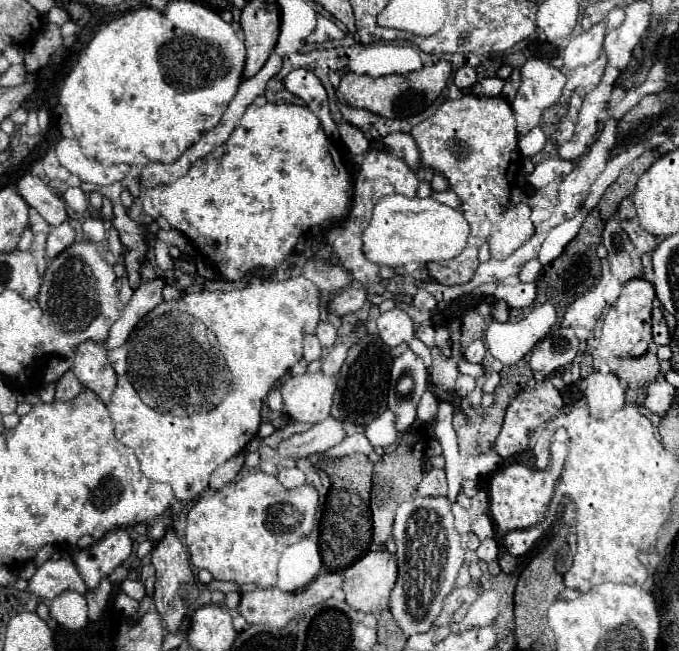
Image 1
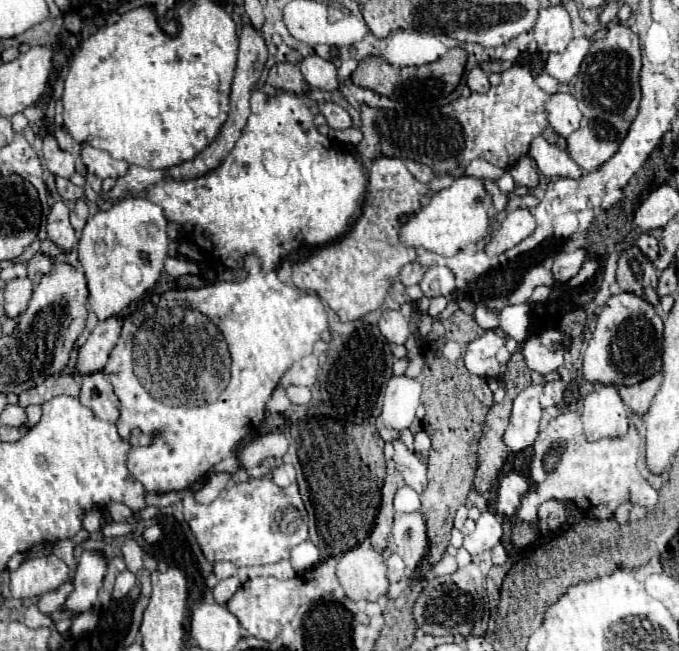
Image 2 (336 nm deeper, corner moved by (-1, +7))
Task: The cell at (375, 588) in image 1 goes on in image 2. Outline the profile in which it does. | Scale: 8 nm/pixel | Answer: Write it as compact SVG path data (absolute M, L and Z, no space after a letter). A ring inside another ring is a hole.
M354 547L346 551L336 565L336 577L348 599L378 601L388 591L386 561L372 547Z

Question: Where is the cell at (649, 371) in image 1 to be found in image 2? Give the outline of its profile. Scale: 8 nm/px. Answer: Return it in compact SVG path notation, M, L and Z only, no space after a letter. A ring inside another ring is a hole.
M654 375L652 379L640 383L640 385L634 385L634 387L620 387L618 393L622 397L622 401L630 407L630 411L638 413L638 415L644 415L660 387L660 375Z

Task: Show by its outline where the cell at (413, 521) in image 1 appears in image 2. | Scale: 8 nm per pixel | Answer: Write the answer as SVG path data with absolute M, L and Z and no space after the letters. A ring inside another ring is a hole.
M402 513L394 519L394 551L404 559L408 571L416 571L426 555L426 523L422 513Z

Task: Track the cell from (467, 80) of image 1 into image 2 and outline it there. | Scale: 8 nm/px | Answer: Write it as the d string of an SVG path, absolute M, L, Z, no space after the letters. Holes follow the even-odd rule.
M474 67L474 69L468 73L468 87L472 89L472 92L486 93L486 91L490 89L488 73L484 73L480 67Z

